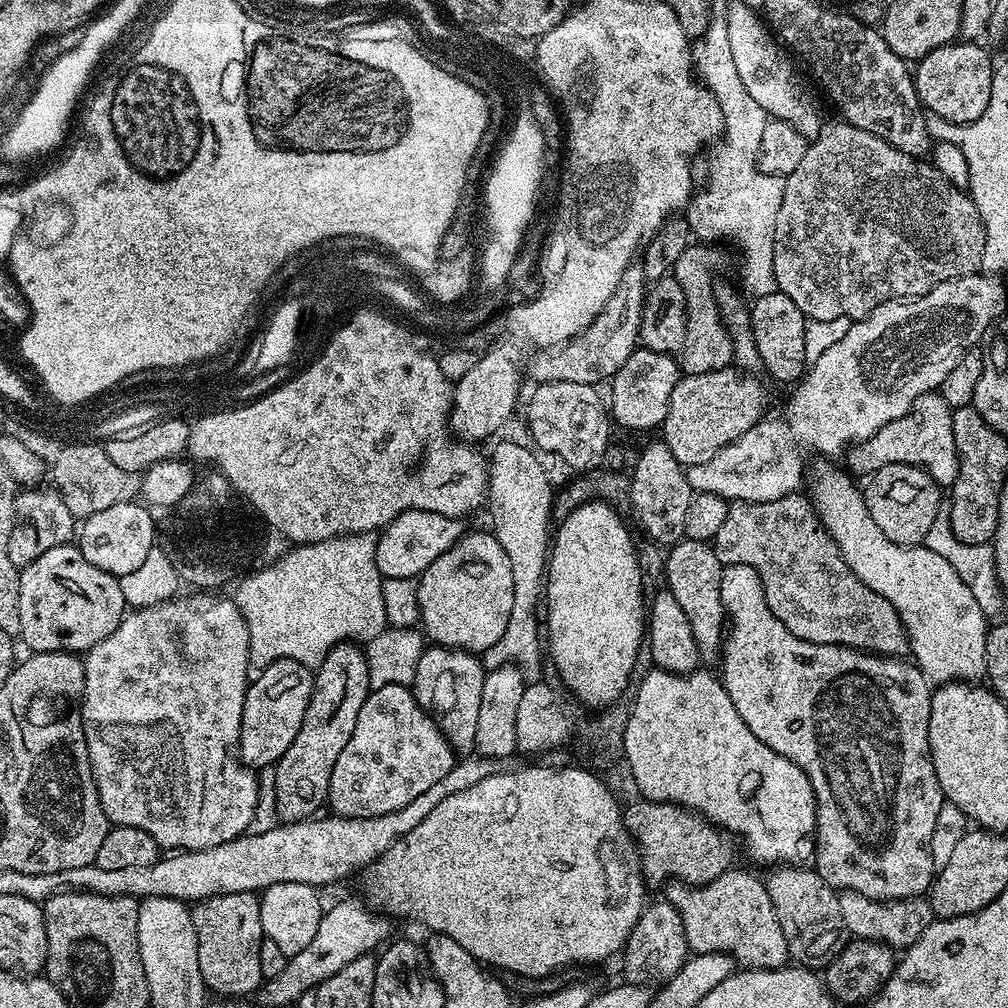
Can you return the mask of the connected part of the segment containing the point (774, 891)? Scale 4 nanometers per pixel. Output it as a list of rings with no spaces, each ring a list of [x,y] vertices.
[[[784,864],[766,876],[770,902],[786,938],[788,955],[801,968],[823,970],[844,949],[846,933],[837,889],[831,888],[811,867]]]

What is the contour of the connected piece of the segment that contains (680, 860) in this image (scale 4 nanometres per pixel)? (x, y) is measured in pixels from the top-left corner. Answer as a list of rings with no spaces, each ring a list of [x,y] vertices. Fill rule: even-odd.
[[[636,798],[629,808],[623,809],[624,824],[628,827],[628,833],[635,840],[640,850],[640,868],[644,872],[644,879],[649,885],[681,880],[689,886],[708,884],[714,878],[729,871],[732,864],[732,840],[733,837],[724,829],[716,827],[699,812],[693,812],[691,808],[684,808],[681,804],[663,804],[653,800]]]

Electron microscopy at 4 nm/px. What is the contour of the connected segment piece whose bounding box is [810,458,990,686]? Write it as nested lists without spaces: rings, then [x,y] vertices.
[[[816,458],[813,464],[811,461],[810,499],[846,566],[850,566],[874,594],[882,594],[882,598],[894,606],[908,635],[911,659],[933,685],[979,681],[988,671],[990,620],[970,594],[969,587],[945,558],[924,544],[890,542],[890,538],[878,530],[874,518],[870,518],[861,485],[856,485],[843,467],[835,468],[832,464],[835,463],[824,458]]]

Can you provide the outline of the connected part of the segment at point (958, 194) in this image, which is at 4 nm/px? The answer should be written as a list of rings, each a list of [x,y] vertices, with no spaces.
[[[843,122],[829,123],[819,136],[809,143],[806,154],[802,154],[802,162],[784,180],[784,190],[779,193],[780,208],[776,212],[776,229],[774,230],[774,270],[771,279],[776,279],[775,287],[808,320],[829,320],[845,316],[850,321],[865,320],[878,306],[890,300],[907,300],[925,296],[934,290],[936,284],[953,280],[959,276],[971,276],[980,268],[980,259],[984,253],[984,223],[967,191],[954,187],[932,163],[925,159],[902,154],[890,142],[870,134],[866,130],[858,130],[858,126]]]

